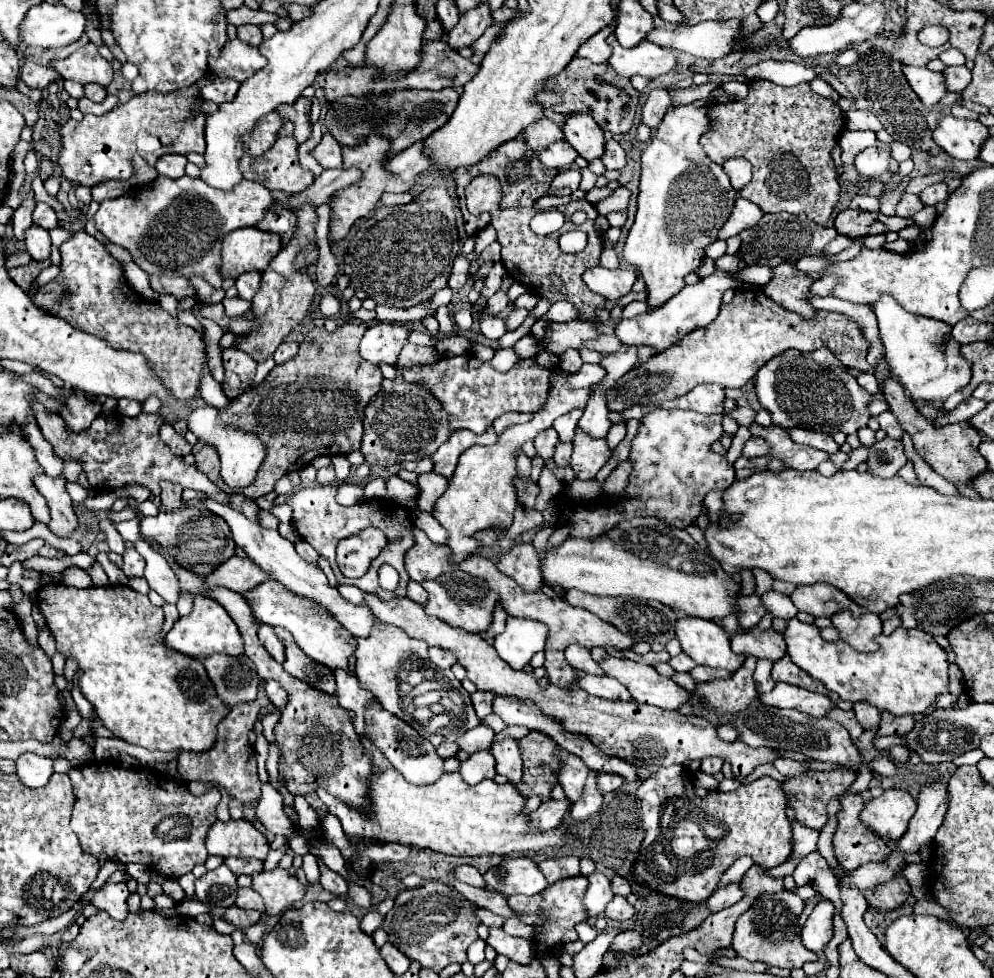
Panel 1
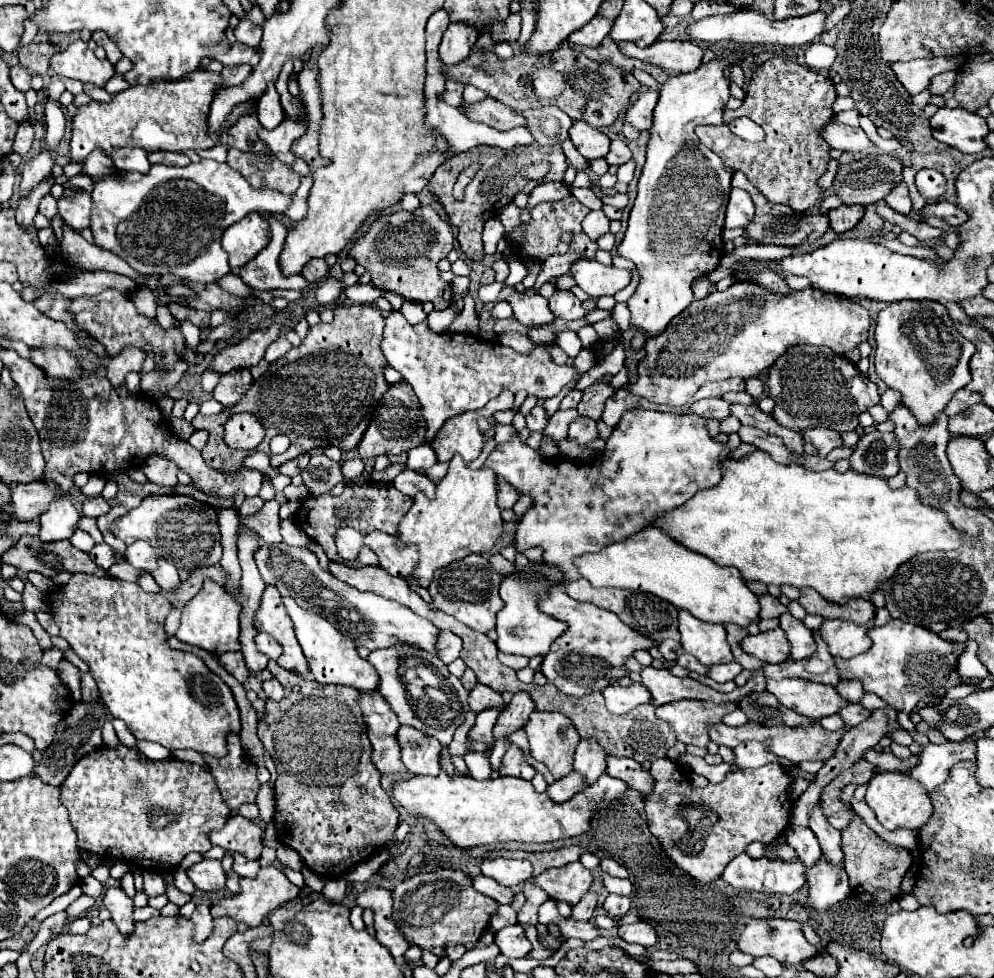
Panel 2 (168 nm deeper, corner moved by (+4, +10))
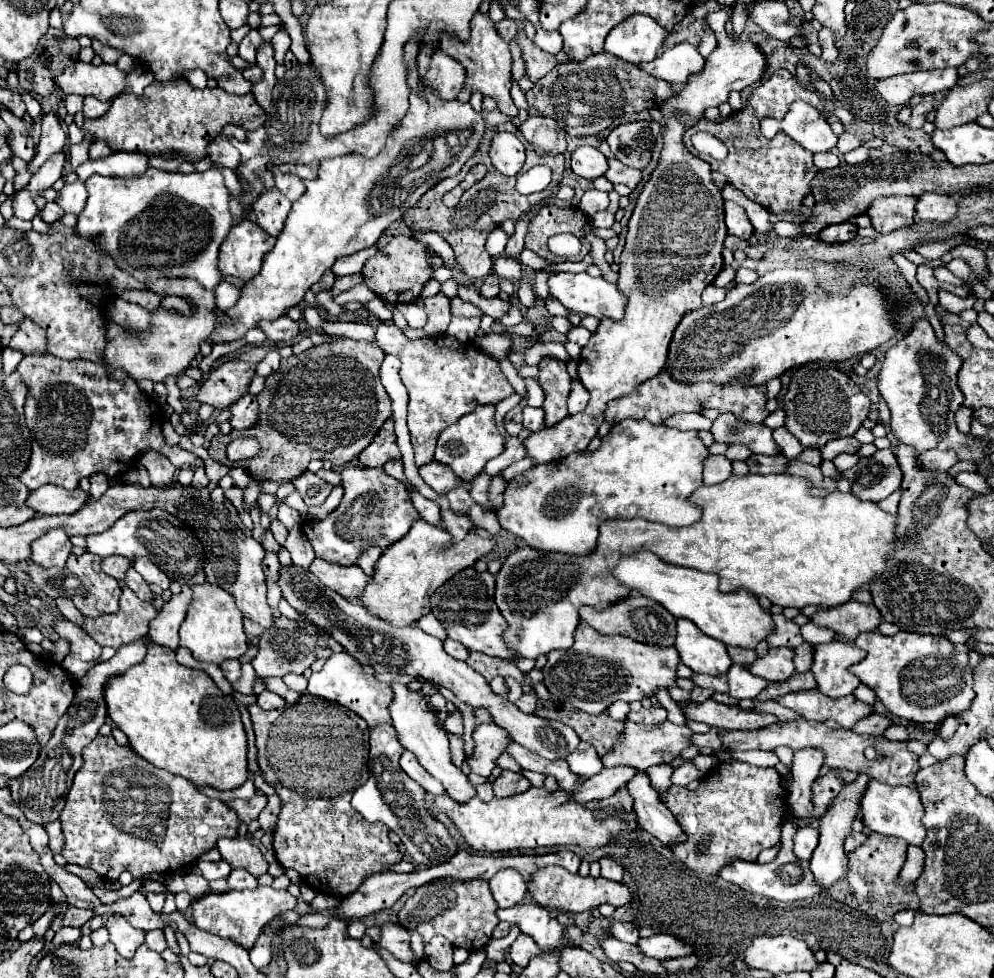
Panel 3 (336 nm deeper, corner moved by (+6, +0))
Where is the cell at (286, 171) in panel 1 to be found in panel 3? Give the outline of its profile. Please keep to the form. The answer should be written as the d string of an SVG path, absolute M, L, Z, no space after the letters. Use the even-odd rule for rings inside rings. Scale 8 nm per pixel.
M276 189L266 191L254 203L254 221L262 227L262 231L266 231L272 237L278 237L284 227L290 207L292 203L280 191Z

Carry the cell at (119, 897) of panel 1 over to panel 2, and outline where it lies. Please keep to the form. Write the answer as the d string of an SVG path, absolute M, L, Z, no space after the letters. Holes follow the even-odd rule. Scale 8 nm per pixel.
M112 885L112 887L108 887L104 891L102 903L108 907L108 911L112 915L112 921L116 923L116 927L124 935L134 931L134 917L132 917L134 903L132 903L132 899L118 885Z

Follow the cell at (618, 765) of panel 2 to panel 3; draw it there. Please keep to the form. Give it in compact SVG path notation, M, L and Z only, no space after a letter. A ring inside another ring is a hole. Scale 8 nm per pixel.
M638 773L636 779L632 779L632 783L628 783L626 787L634 795L634 811L644 831L654 835L666 847L674 847L686 839L680 823L670 813L670 809L658 799L644 773Z

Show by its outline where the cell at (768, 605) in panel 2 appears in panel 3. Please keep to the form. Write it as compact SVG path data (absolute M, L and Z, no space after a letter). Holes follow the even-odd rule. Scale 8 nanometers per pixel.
M774 615L774 623L776 623L776 631L766 639L770 647L796 649L796 647L800 647L804 643L800 627L794 621L786 619L784 615Z

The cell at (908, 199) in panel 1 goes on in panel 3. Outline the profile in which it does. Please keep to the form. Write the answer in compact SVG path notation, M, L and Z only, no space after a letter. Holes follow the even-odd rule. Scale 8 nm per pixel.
M878 197L866 209L872 227L886 235L902 227L914 225L916 219L916 197Z

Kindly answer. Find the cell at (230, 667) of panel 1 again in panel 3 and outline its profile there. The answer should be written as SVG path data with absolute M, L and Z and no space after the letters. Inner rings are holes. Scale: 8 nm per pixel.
M224 661L222 665L222 671L224 671L224 677L230 681L230 683L236 683L240 679L240 663L238 661Z

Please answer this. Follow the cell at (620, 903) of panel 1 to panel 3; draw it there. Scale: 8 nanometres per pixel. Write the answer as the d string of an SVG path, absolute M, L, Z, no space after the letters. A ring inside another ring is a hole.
M612 921L610 923L610 931L616 939L624 941L624 943L632 943L636 945L640 941L640 933L638 933L638 927L634 923L628 923L628 921Z

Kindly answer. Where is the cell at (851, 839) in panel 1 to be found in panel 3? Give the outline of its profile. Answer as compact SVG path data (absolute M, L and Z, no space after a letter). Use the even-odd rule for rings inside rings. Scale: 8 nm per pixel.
M872 833L864 845L848 853L848 871L826 893L832 901L846 903L878 921L890 921L902 909L920 911L920 901L912 883L898 881L898 873L906 861L906 841Z

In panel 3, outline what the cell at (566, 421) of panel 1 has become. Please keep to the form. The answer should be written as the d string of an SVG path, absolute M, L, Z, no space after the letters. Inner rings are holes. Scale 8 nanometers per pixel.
M572 379L572 391L568 397L568 413L580 413L588 403L588 391L578 379Z

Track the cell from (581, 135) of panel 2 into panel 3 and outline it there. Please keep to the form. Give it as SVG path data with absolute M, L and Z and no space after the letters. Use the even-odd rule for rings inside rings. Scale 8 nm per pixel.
M584 145L572 153L572 165L570 167L578 177L596 179L608 171L608 159L596 147Z

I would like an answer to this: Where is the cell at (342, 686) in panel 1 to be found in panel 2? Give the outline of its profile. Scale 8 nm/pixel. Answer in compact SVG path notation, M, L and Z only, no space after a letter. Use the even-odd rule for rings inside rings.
M360 691L358 707L366 723L366 733L372 743L372 761L380 773L402 773L404 765L400 761L400 747L396 743L396 731L400 727L396 713L390 709L382 695Z

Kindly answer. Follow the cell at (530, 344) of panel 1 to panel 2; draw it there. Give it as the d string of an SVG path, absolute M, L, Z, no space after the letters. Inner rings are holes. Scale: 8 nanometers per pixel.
M560 331L557 334L557 338L555 341L556 345L560 345L566 353L568 353L568 357L576 357L578 353L580 353L580 349L582 349L582 343L580 343L580 337L576 335L576 331Z

